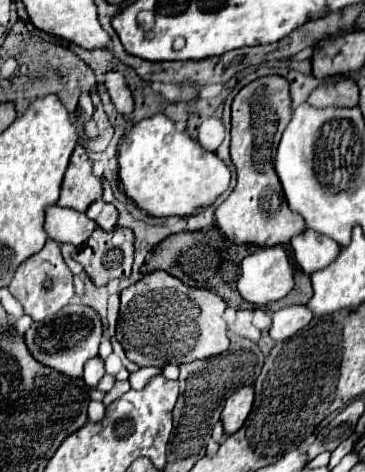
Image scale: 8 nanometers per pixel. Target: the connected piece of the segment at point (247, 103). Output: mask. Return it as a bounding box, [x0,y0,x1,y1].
[216,76,306,246]

